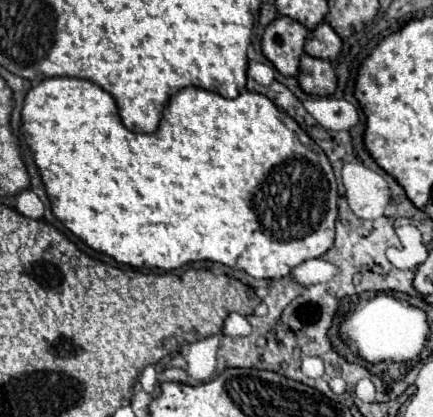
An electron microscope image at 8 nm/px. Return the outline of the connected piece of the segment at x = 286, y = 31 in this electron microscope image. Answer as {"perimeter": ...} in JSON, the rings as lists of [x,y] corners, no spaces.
{"perimeter":[[[281,16],[263,34],[263,54],[283,76],[297,76],[307,36],[309,30],[301,22]]]}

